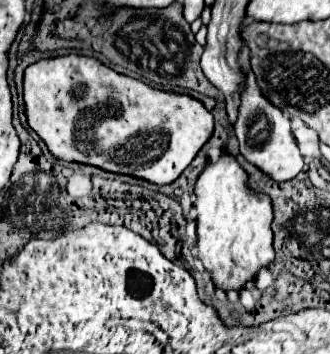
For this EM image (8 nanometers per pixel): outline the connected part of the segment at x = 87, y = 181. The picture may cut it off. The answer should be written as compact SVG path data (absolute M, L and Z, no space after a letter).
M71 175L67 181L67 189L65 189L71 197L85 197L91 193L91 177L87 175Z

